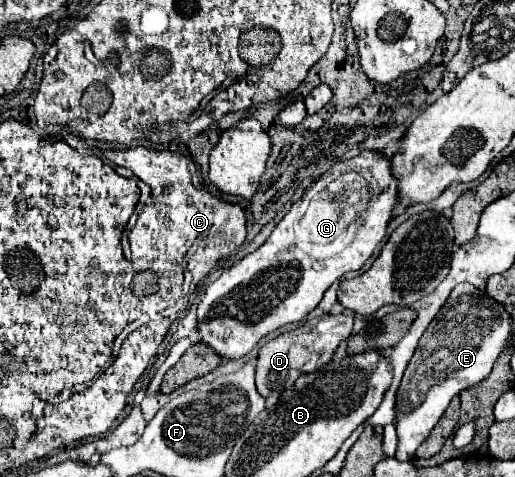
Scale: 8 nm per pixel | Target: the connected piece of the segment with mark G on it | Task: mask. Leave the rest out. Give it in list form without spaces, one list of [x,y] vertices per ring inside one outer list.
[[[363,150],[359,156],[337,162],[327,170],[305,192],[305,196],[291,206],[287,216],[277,224],[269,240],[259,250],[241,258],[207,286],[205,296],[197,306],[199,342],[211,348],[219,358],[239,360],[247,356],[267,334],[303,320],[321,302],[323,292],[333,282],[341,280],[347,272],[359,270],[385,236],[385,228],[397,204],[397,180],[391,176],[389,162],[391,160],[379,152]]]

